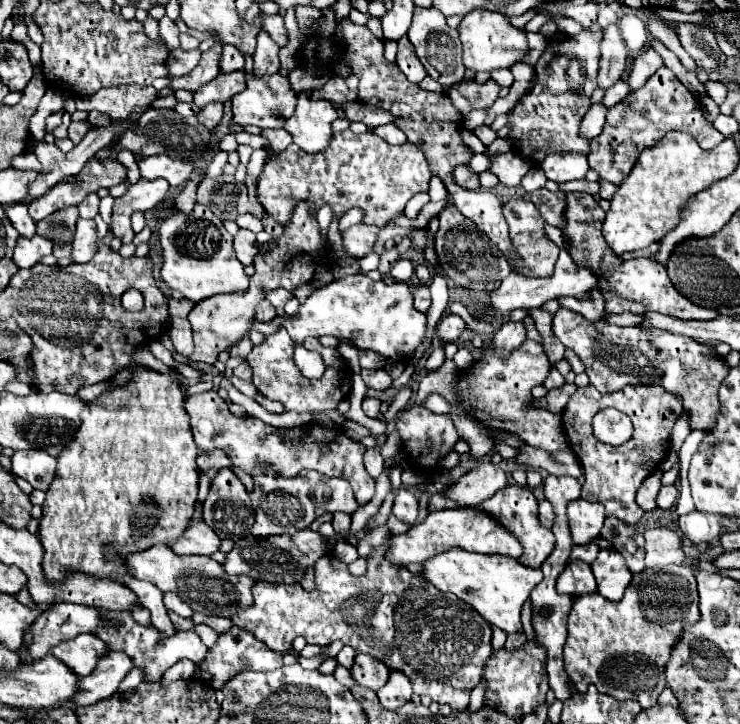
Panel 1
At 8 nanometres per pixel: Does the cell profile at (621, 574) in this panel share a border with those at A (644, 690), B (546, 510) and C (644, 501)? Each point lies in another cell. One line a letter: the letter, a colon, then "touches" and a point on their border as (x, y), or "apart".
A: touches (623, 594)
B: apart
C: apart

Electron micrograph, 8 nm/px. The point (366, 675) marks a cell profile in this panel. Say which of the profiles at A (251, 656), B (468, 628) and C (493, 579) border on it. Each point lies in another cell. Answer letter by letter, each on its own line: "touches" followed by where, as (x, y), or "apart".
A: apart
B: touches (374, 657)
C: apart

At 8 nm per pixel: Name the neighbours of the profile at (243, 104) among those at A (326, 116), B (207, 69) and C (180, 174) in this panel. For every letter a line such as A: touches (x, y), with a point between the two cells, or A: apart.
A: touches (293, 112)
B: apart
C: apart

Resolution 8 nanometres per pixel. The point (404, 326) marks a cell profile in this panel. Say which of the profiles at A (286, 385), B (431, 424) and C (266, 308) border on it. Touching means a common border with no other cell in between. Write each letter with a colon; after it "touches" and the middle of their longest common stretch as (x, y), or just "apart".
A: touches (286, 330)
B: apart
C: touches (266, 322)

